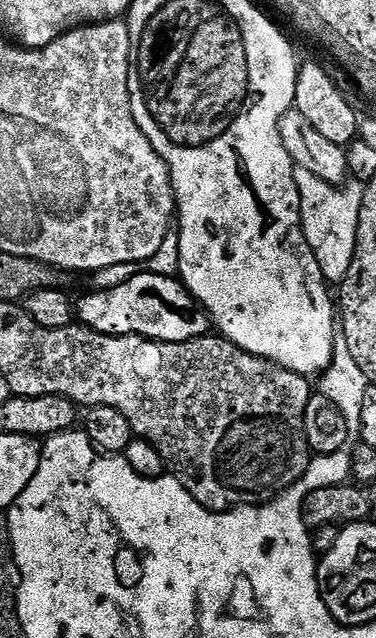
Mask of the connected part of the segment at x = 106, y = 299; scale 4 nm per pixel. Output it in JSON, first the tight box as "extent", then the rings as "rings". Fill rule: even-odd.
{"extent":[76,271,211,344],"rings":[[[138,271],[137,276],[114,289],[87,292],[81,301],[76,301],[76,319],[84,327],[108,336],[143,336],[146,340],[174,344],[206,335],[211,328],[209,313],[197,303],[176,275],[160,276]]]}

